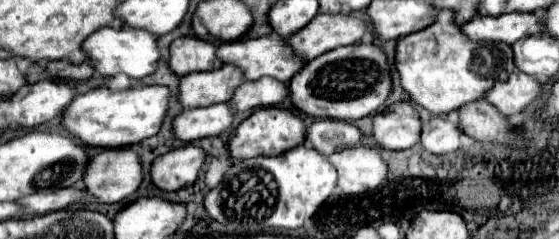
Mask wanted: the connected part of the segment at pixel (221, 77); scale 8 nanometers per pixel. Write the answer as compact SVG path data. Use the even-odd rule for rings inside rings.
M224 64L212 72L192 72L180 78L178 102L184 110L228 102L244 78L234 66Z

